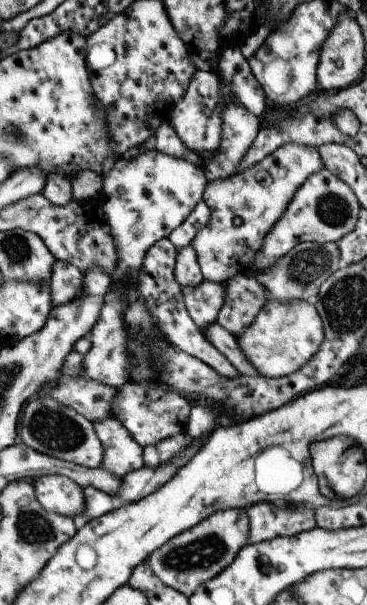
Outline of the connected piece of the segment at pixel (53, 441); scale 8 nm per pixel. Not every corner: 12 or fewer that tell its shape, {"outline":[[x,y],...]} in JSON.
{"outline":[[35,396],[18,414],[18,441],[91,469],[103,452],[91,422]]}

